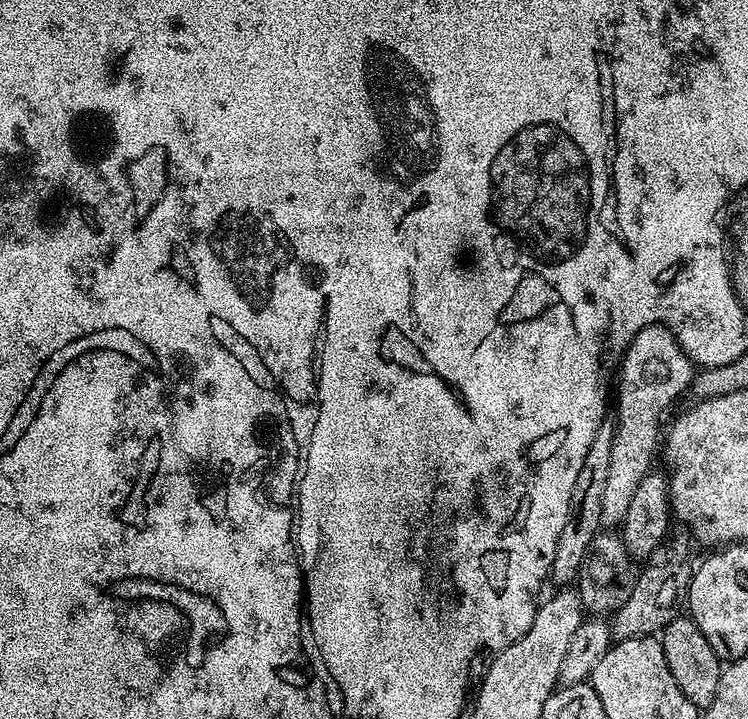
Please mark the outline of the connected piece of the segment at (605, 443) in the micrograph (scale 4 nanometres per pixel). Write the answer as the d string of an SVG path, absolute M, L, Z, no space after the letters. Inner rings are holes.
M606 418L600 423L598 434L594 434L594 442L590 442L590 450L586 450L586 458L582 461L582 470L578 470L578 478L574 478L574 494L570 494L571 514L562 528L562 533L558 536L554 562L551 563L549 572L549 581L554 582L555 587L566 588L579 579L586 550L601 529L602 494L606 491L606 478L610 470L610 450L614 446L615 433L616 425L611 419Z

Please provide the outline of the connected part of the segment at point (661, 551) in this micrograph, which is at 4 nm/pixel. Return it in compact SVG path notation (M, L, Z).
M665 539L653 550L645 568L639 569L632 582L630 598L622 607L615 610L610 620L612 635L616 640L629 640L639 636L651 636L659 633L678 615L682 597L687 593L688 583L692 581L694 564L691 564L692 552L684 540Z

